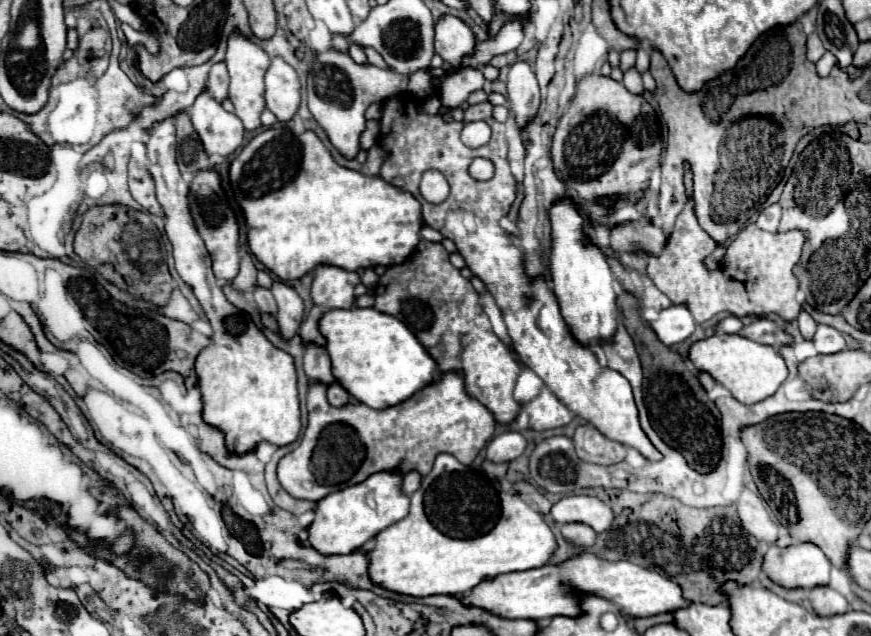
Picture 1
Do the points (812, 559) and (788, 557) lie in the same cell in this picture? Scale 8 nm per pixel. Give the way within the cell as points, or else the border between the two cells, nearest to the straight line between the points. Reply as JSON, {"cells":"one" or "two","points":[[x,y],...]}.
{"cells":"one","points":[[800,557]]}

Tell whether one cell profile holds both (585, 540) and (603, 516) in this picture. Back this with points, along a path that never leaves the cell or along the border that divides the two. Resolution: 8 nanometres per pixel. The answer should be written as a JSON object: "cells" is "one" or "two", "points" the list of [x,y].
{"cells":"two","points":[[560,527],[564,524],[582,523],[587,524],[596,532]]}

